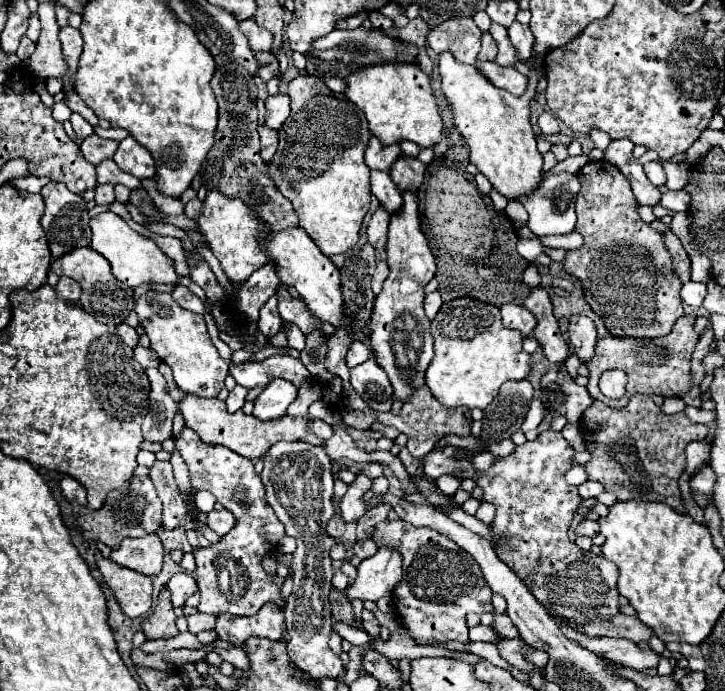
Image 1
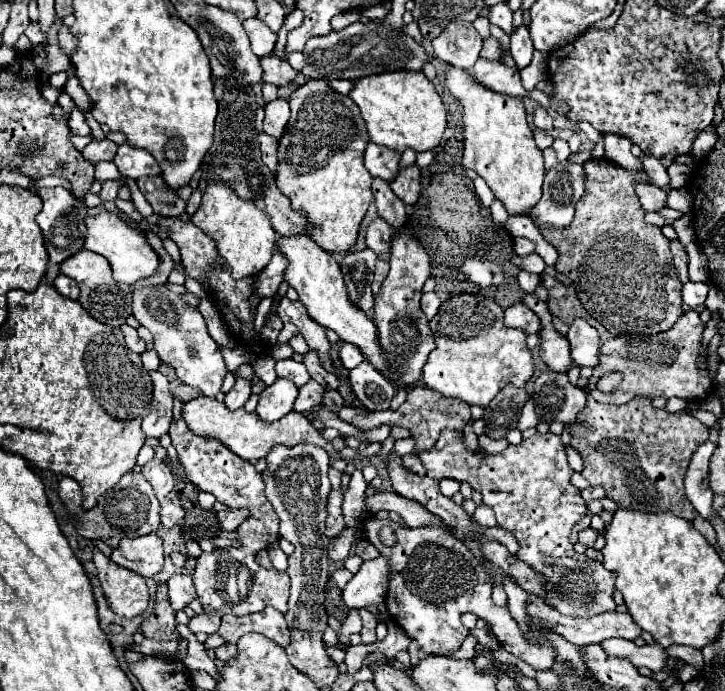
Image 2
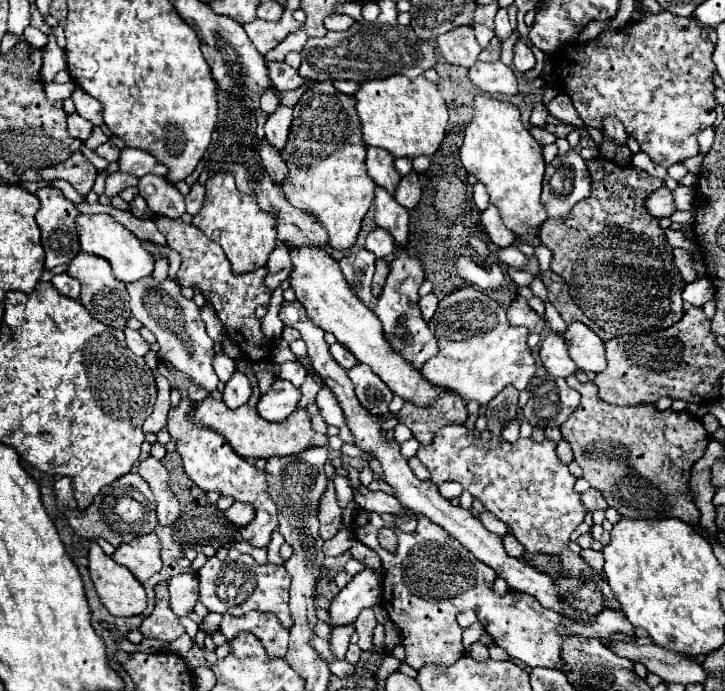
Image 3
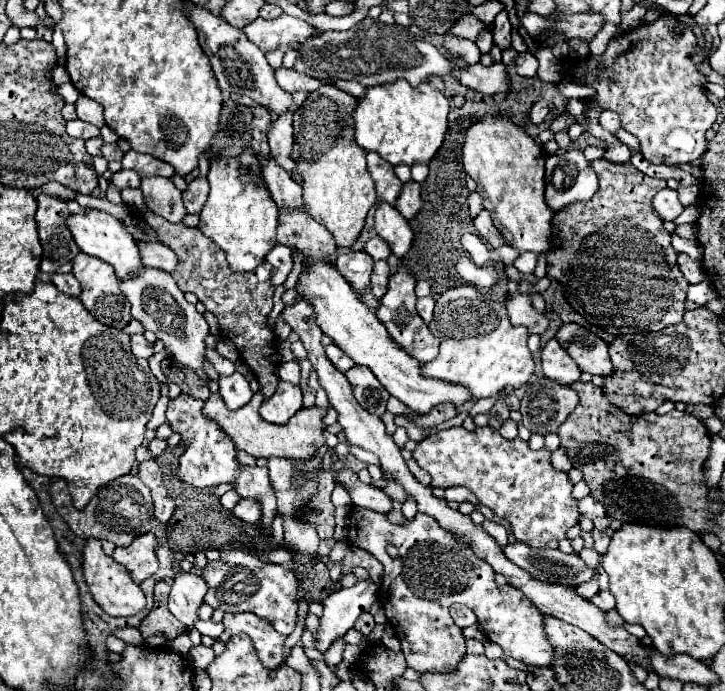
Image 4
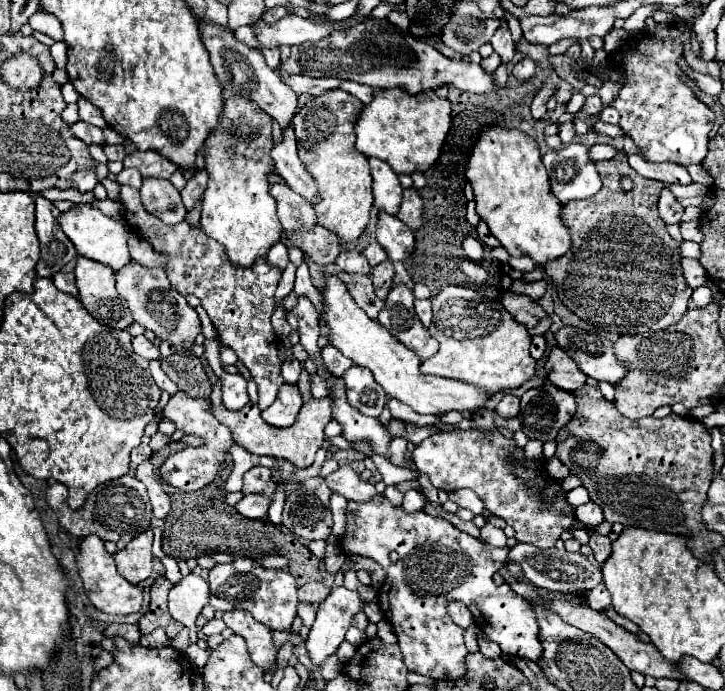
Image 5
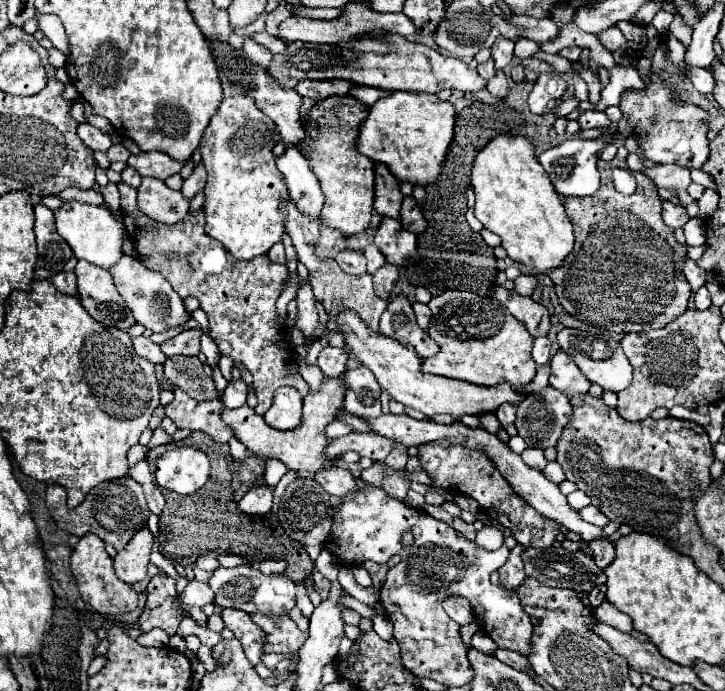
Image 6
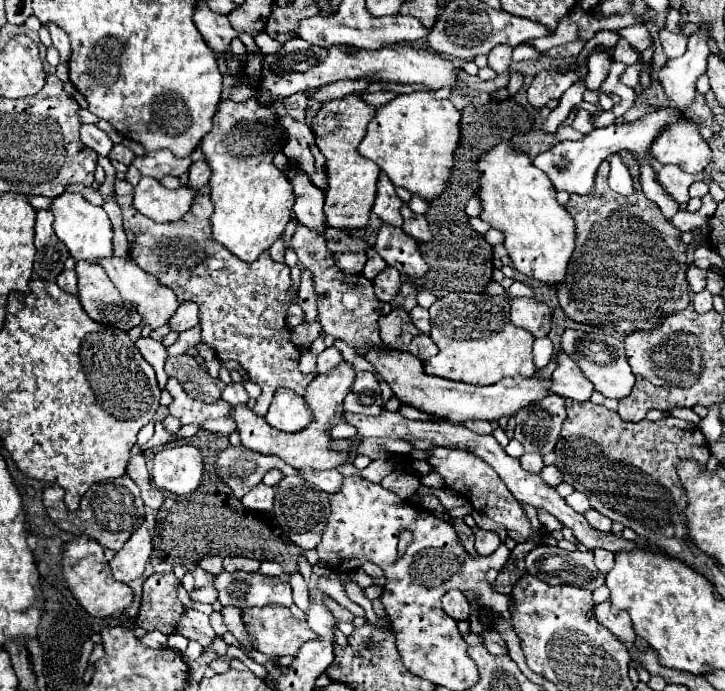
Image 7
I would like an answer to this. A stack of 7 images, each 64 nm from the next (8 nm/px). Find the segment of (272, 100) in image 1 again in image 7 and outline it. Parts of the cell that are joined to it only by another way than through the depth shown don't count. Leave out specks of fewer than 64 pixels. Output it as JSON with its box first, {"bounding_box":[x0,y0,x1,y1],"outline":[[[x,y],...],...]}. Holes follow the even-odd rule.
{"bounding_box":[284,160,326,234],"outline":[[[290,160],[284,172],[294,188],[294,208],[292,210],[296,218],[308,228],[322,234],[326,228],[324,212],[322,212],[324,192],[320,192],[318,188],[312,188],[312,182],[308,180],[308,176],[304,176],[304,172],[300,172],[300,168],[296,168],[296,164],[292,164]]]}

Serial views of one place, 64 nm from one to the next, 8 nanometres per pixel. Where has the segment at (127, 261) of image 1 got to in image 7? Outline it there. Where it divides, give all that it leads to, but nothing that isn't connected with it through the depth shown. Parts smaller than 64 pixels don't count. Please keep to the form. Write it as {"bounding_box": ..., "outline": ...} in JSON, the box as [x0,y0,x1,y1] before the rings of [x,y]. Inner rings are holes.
{"bounding_box":[50,192,114,264],"outline":[[[64,192],[62,196],[54,198],[50,212],[54,214],[54,232],[66,244],[66,248],[70,250],[74,260],[86,260],[86,262],[96,264],[104,256],[114,256],[114,252],[112,252],[114,230],[112,230],[110,218],[104,212],[104,208],[92,206],[80,194]]]}

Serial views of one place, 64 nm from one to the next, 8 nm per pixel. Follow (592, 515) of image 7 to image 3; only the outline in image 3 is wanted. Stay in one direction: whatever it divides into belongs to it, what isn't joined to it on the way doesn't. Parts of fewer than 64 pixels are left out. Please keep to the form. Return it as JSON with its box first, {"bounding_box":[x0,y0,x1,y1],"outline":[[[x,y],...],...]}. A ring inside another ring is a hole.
{"bounding_box":[582,488,606,512],"outline":[[[590,488],[590,490],[586,490],[584,494],[582,494],[582,504],[586,506],[586,510],[588,512],[594,512],[594,510],[598,510],[598,508],[602,508],[602,510],[606,510],[606,500],[604,500],[604,496],[600,496],[600,492],[596,492],[596,488]]]}

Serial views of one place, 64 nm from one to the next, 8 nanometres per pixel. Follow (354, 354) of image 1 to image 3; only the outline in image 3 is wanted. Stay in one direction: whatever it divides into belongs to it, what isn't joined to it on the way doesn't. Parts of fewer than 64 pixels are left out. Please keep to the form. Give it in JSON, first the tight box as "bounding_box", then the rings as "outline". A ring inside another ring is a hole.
{"bounding_box":[330,342,358,370],"outline":[[[336,342],[336,344],[330,346],[330,354],[332,354],[332,358],[334,358],[342,368],[346,368],[346,370],[350,370],[352,366],[358,364],[356,356],[352,356],[352,352],[348,352],[348,348],[344,348],[340,342]]]}

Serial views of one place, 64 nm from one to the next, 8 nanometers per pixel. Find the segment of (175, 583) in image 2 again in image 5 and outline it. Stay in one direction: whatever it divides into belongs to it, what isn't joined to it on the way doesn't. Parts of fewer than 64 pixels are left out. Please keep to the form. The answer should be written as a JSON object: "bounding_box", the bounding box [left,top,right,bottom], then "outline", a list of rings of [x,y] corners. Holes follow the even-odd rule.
{"bounding_box":[168,574,208,644],"outline":[[[196,574],[184,576],[178,584],[172,586],[168,596],[168,610],[174,620],[182,622],[189,629],[192,644],[198,640],[196,618],[200,616],[202,608],[208,604],[208,582]]]}

